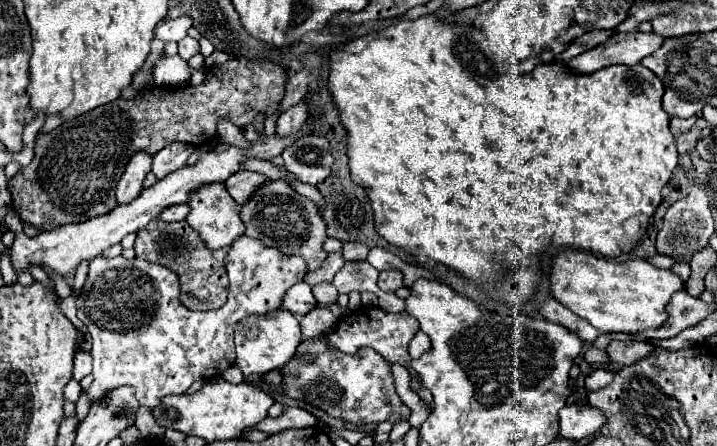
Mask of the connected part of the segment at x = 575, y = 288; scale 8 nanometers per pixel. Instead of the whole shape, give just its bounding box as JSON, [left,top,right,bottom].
[549,249,683,333]

